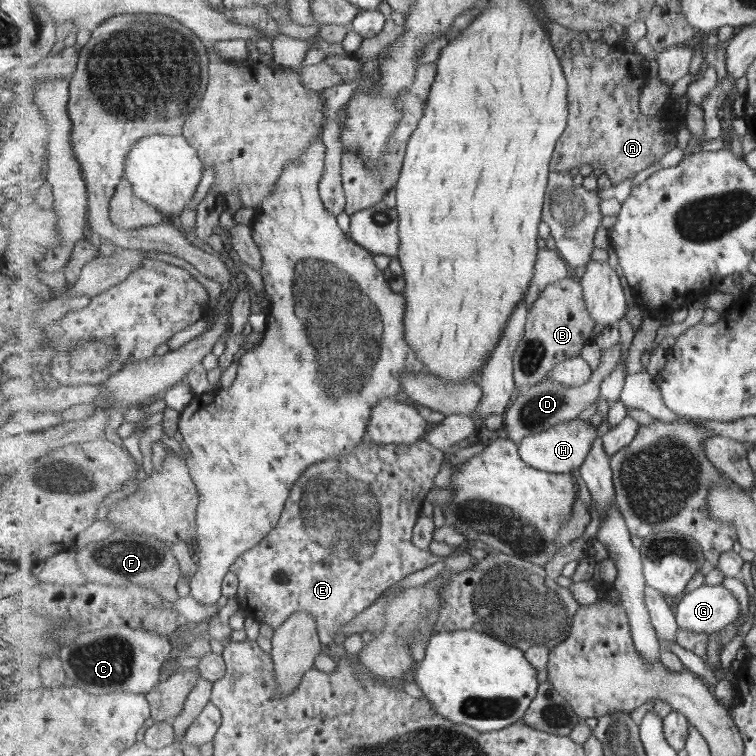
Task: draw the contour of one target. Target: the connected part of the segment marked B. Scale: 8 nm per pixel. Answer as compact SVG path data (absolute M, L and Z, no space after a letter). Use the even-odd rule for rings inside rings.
M571 275L563 280L550 284L542 292L539 300L531 306L531 310L528 310L525 334L523 334L523 338L521 338L514 356L514 379L516 380L516 386L526 389L541 383L543 380L548 380L550 379L550 373L559 362L581 356L581 348L585 344L592 342L595 337L593 334L595 324L597 324L597 321L591 317L590 310L587 308L581 280Z

